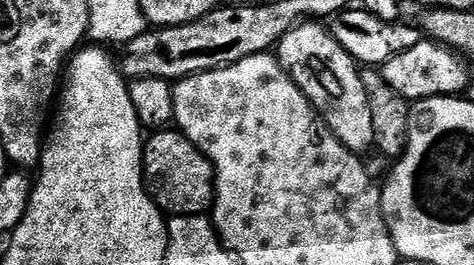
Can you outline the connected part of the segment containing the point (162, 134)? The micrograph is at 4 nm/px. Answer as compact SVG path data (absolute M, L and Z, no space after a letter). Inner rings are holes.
M157 129L143 143L145 189L166 216L205 215L213 201L213 166L208 157L176 129Z

